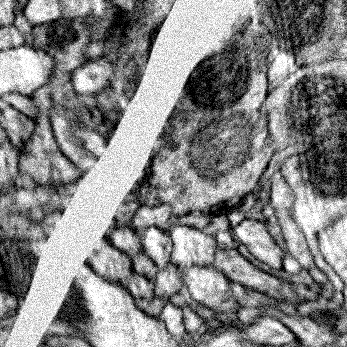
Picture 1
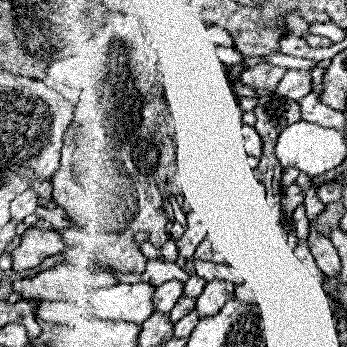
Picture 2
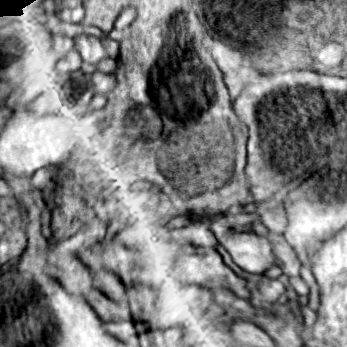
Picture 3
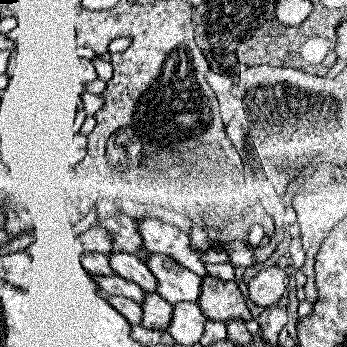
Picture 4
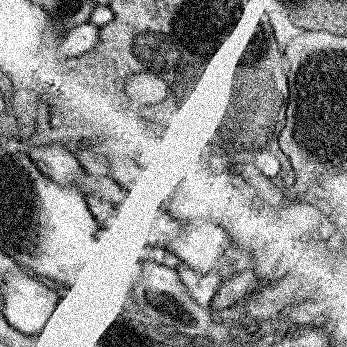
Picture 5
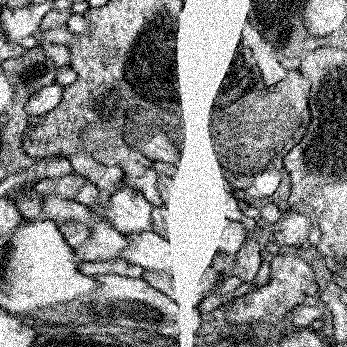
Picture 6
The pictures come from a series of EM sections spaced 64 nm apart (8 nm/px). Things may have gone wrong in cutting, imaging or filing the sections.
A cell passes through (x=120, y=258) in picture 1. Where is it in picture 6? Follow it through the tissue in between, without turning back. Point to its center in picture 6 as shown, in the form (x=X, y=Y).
(x=0, y=216)

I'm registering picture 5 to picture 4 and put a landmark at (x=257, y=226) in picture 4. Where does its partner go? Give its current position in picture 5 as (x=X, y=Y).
(x=271, y=159)

